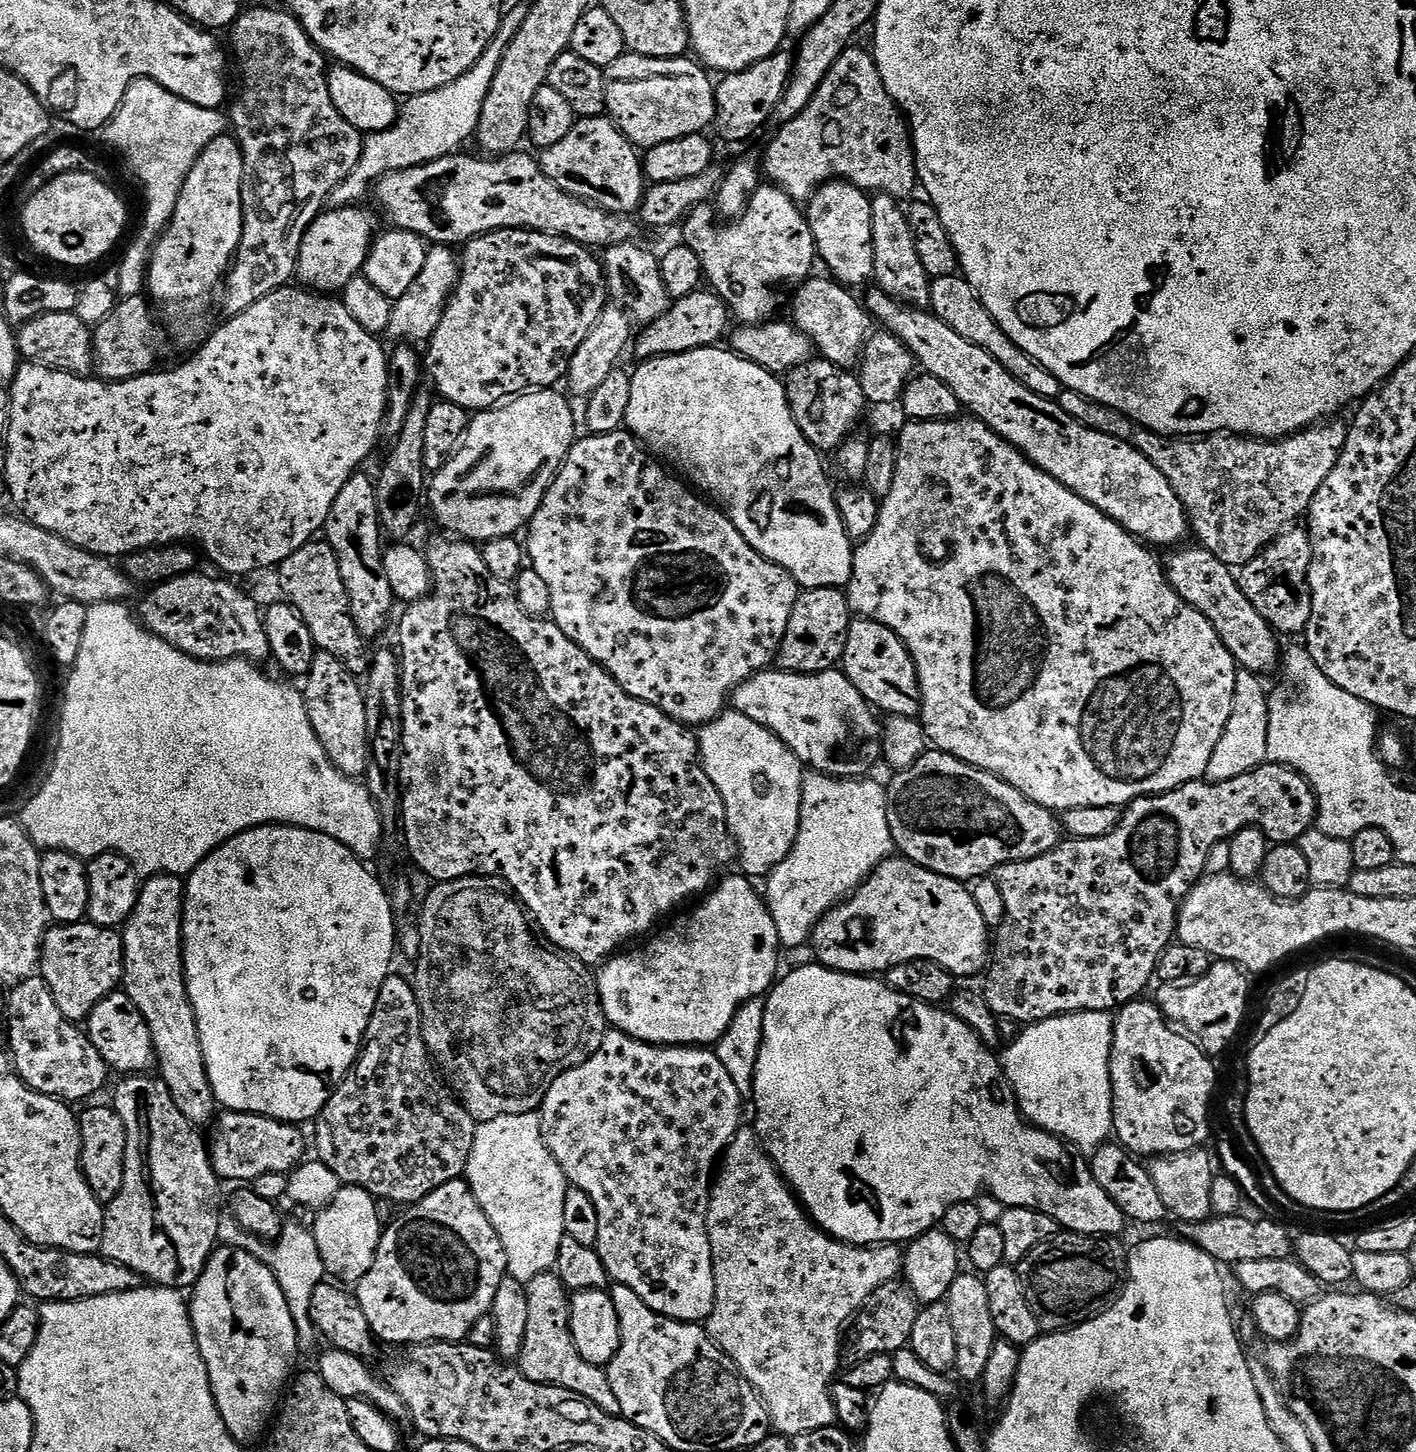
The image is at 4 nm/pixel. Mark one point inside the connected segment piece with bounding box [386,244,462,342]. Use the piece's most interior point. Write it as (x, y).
(415, 316)

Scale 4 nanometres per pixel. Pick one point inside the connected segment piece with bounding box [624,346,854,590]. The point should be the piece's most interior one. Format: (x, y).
(725, 422)

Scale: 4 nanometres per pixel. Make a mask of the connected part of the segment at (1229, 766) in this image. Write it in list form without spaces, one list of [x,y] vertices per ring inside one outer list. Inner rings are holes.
[[[1237,671],[1234,682],[1234,706],[1230,710],[1230,722],[1226,722],[1226,730],[1222,730],[1222,738],[1218,738],[1218,746],[1214,746],[1214,754],[1210,754],[1211,783],[1226,782],[1230,778],[1238,778],[1238,774],[1246,774],[1268,760],[1266,750],[1266,730],[1268,729],[1268,695],[1259,675],[1254,672]]]

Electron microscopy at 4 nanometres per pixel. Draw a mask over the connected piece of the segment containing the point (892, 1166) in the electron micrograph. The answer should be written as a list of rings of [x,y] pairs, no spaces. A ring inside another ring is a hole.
[[[819,962],[812,963],[805,968],[794,969],[773,983],[770,991],[767,993],[764,1005],[766,1006],[766,1022],[764,1023],[764,1037],[762,1038],[762,1046],[758,1054],[758,1062],[756,1063],[756,1073],[754,1074],[754,1090],[752,1096],[756,1100],[756,1124],[755,1131],[758,1133],[759,1139],[762,1141],[762,1147],[767,1152],[780,1170],[780,1175],[788,1181],[788,1187],[796,1194],[797,1200],[804,1206],[805,1212],[808,1213],[813,1224],[817,1228],[827,1232],[833,1240],[840,1240],[843,1244],[854,1244],[857,1246],[879,1246],[882,1244],[899,1245],[900,1240],[903,1242],[911,1242],[917,1240],[922,1234],[933,1231],[937,1227],[936,1224],[955,1204],[964,1204],[967,1200],[972,1200],[979,1194],[983,1188],[989,1188],[1004,1208],[1029,1208],[1030,1210],[1038,1210],[1042,1214],[1046,1214],[1050,1218],[1054,1218],[1054,1222],[1060,1225],[1065,1232],[1077,1232],[1083,1236],[1102,1236],[1105,1238],[1116,1238],[1125,1231],[1126,1218],[1122,1214],[1122,1210],[1118,1210],[1118,1206],[1110,1198],[1110,1194],[1106,1194],[1106,1190],[1102,1190],[1102,1186],[1098,1186],[1098,1182],[1092,1176],[1092,1169],[1089,1161],[1075,1160],[1073,1149],[1069,1147],[1065,1141],[1058,1136],[1052,1136],[1049,1132],[1044,1132],[1040,1128],[1034,1128],[1024,1116],[1020,1113],[1020,1105],[1016,1102],[1016,1096],[1012,1092],[1012,1087],[1008,1085],[1008,1079],[1004,1076],[1004,1065],[1001,1057],[997,1055],[993,1049],[989,1048],[978,1038],[978,1034],[974,1034],[974,1030],[970,1030],[970,1026],[966,1026],[966,1022],[962,1022],[952,1013],[951,1010],[945,1010],[943,1007],[927,1004],[921,1000],[915,1000],[913,996],[902,994],[898,990],[894,990],[883,979],[873,978],[868,974],[857,974],[855,972],[835,972],[832,968],[825,968]]]

